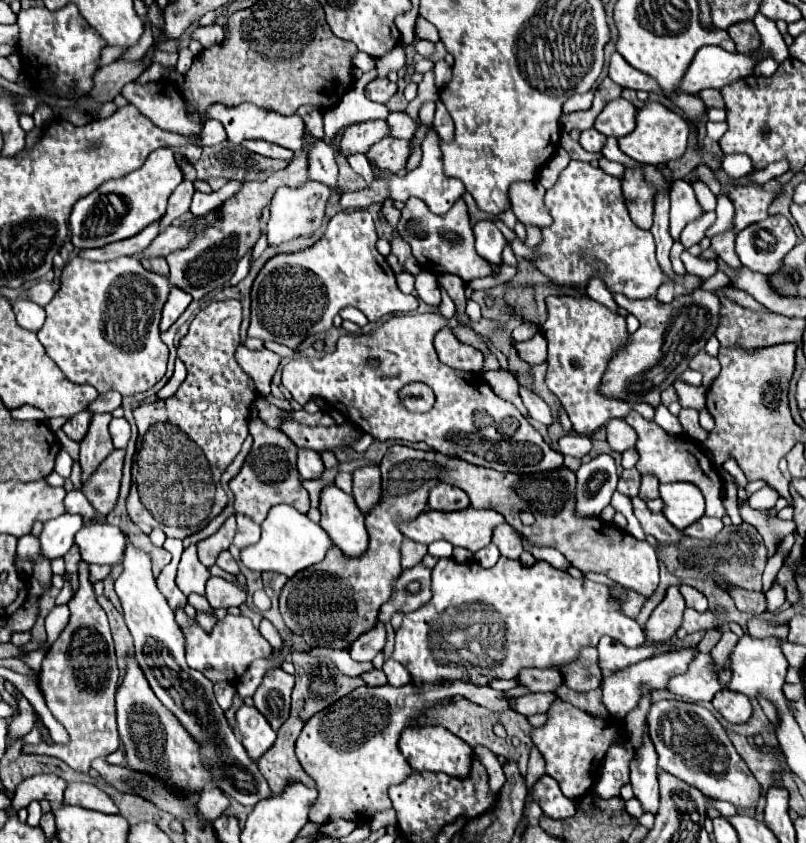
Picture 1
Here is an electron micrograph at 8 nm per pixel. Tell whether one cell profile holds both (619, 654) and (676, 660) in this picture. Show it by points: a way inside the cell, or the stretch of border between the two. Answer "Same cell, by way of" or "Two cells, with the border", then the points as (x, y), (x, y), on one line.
Two cells, with the border (602, 674), (616, 673), (645, 659), (674, 650)

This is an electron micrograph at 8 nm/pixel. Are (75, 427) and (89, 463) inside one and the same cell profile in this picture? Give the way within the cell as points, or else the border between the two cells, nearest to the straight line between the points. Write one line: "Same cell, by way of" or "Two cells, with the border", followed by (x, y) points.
Two cells, with the border (80, 443), (85, 438), (85, 435), (87, 435), (88, 433), (89, 425), (92, 421), (92, 414)

